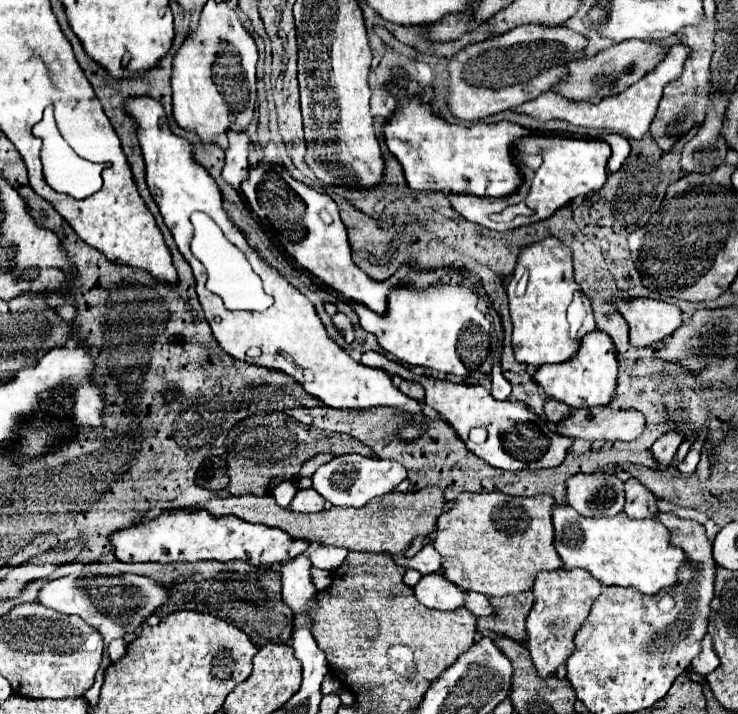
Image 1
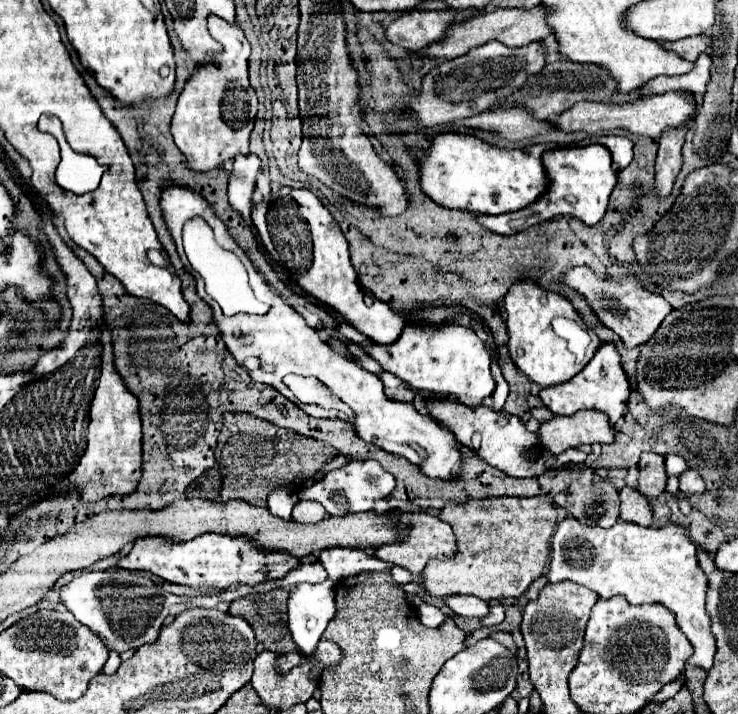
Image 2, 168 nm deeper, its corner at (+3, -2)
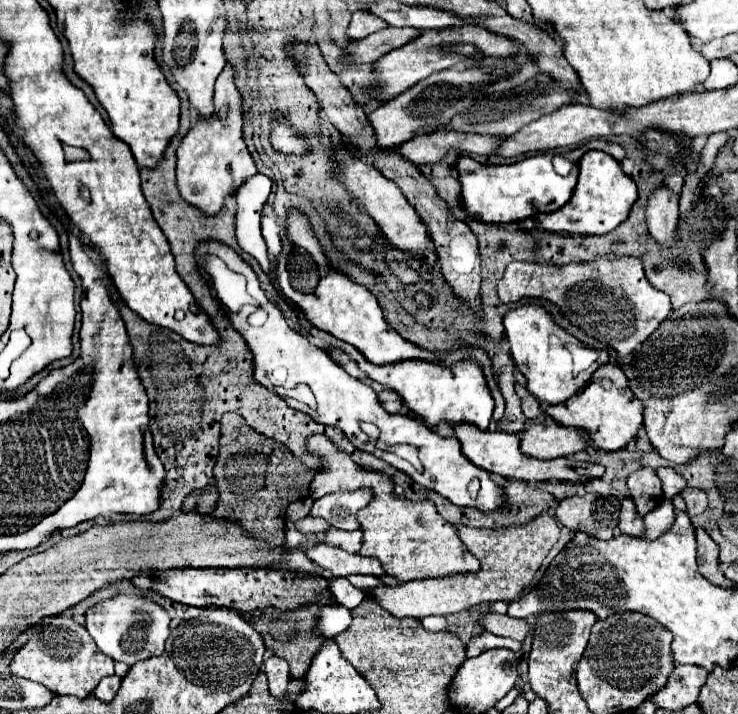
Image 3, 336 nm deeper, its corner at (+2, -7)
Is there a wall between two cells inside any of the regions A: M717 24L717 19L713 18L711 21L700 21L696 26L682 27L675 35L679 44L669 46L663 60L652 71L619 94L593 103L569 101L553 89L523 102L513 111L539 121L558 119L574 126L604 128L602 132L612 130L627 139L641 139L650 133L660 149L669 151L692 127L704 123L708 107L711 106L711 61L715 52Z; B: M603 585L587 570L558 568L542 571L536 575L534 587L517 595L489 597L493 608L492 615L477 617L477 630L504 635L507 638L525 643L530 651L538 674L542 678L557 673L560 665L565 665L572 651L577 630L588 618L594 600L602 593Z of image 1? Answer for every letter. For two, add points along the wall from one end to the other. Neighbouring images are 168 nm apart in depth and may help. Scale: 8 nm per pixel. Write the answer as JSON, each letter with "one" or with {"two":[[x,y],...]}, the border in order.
{"A":{"two":[[679,43],[688,49],[682,70],[662,89],[657,109],[648,126],[649,132]]},"B":{"two":[[531,590],[533,602],[525,619],[526,642]]}}

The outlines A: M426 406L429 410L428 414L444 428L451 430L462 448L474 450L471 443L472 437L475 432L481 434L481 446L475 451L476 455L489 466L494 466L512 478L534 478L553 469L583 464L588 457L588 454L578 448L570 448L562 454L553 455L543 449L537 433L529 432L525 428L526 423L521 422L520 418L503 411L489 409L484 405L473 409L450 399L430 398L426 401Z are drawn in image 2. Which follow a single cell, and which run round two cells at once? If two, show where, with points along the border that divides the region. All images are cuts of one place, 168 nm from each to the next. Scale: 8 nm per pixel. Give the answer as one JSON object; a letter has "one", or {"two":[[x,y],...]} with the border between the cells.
{"A":"one"}

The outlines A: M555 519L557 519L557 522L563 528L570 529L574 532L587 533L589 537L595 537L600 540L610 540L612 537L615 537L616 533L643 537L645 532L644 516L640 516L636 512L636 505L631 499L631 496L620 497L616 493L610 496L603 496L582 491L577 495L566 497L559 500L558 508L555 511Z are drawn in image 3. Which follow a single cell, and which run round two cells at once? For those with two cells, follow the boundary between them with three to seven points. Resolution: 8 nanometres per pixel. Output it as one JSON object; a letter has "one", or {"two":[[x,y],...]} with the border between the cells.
{"A":{"two":[[620,497],[617,523],[618,532]]}}

